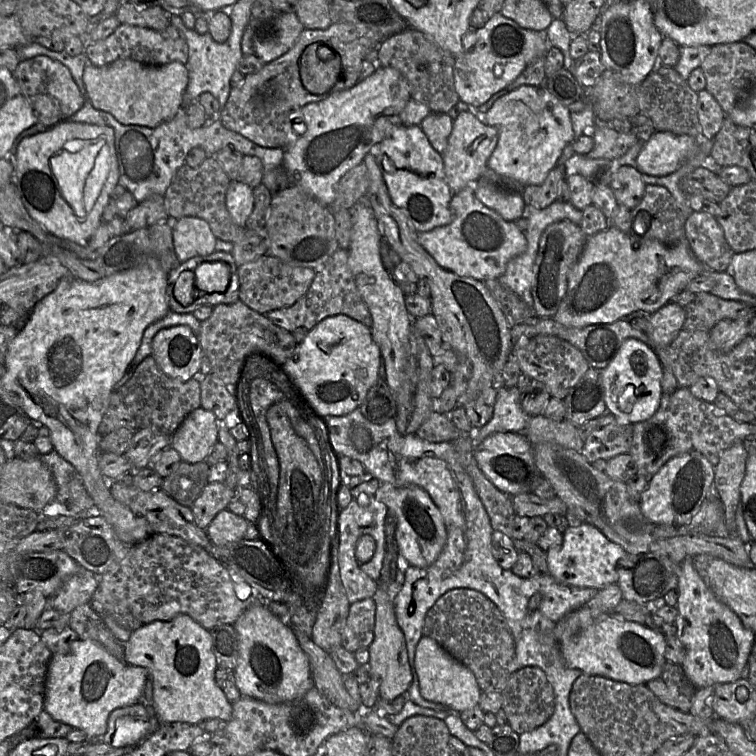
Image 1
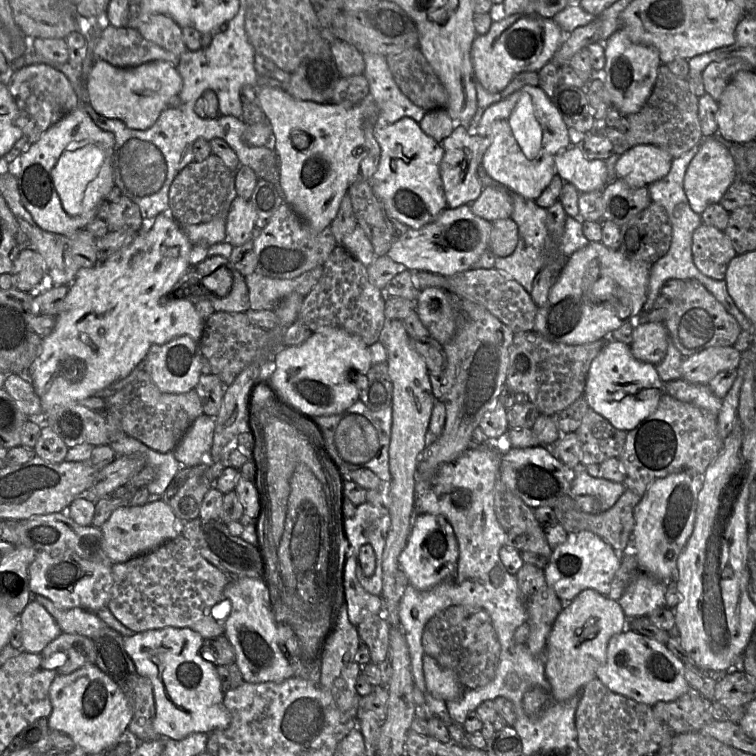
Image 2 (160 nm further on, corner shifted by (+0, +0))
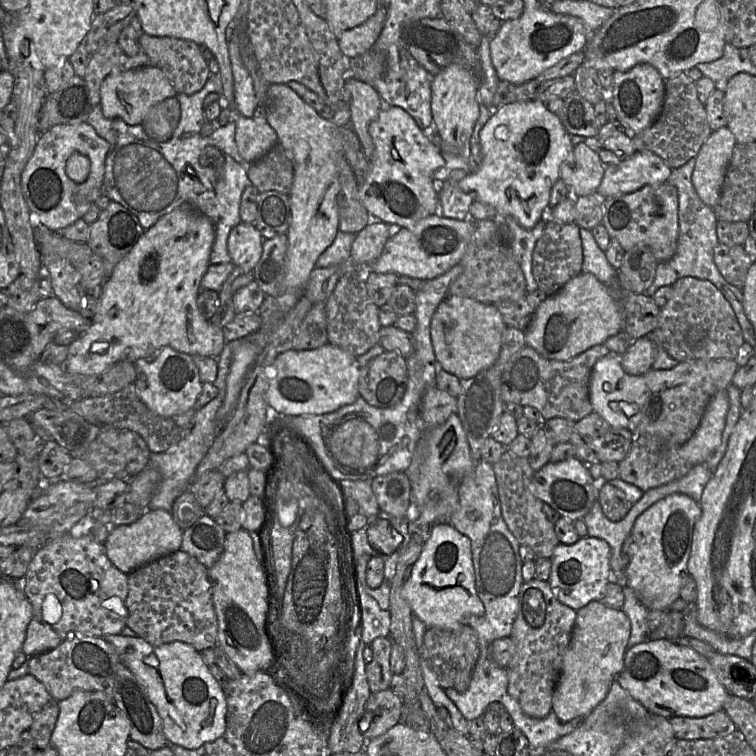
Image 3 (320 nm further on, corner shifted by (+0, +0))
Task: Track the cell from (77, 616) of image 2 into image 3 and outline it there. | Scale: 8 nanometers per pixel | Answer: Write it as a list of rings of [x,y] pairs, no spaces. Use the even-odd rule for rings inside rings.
[[[121,634],[104,637],[144,687],[162,720],[162,729],[172,744],[197,749],[226,731],[227,702],[223,688],[193,646],[181,641],[152,645],[140,638]]]

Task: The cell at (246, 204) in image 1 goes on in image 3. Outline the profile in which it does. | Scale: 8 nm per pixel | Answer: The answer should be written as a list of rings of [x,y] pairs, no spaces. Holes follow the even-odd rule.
[[[241,221],[228,237],[228,252],[235,266],[253,271],[263,252],[263,236],[254,224]]]

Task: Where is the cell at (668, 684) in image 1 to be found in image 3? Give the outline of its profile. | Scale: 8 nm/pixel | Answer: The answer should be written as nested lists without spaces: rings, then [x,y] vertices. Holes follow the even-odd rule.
[[[724,710],[700,718],[675,716],[669,721],[676,739],[714,739],[738,735],[736,725]]]

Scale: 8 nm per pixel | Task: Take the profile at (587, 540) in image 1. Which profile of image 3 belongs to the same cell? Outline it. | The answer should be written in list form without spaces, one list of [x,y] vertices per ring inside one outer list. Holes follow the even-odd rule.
[[[580,537],[572,544],[559,543],[553,551],[549,584],[554,596],[562,604],[580,610],[591,601],[602,601],[606,596],[608,584],[613,580],[610,565],[611,548],[609,544],[595,537]]]

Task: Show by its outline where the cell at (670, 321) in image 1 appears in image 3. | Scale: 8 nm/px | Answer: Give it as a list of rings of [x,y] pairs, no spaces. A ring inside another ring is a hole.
[[[648,337],[631,341],[627,351],[621,356],[621,365],[627,374],[645,375],[652,369],[657,351],[654,343]]]

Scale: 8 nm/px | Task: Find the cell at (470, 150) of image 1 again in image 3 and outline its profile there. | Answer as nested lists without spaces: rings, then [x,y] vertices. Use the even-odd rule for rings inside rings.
[[[456,169],[448,179],[439,184],[439,213],[447,218],[465,220],[469,218],[469,209],[475,195],[464,192],[458,187],[458,182],[473,171]]]

